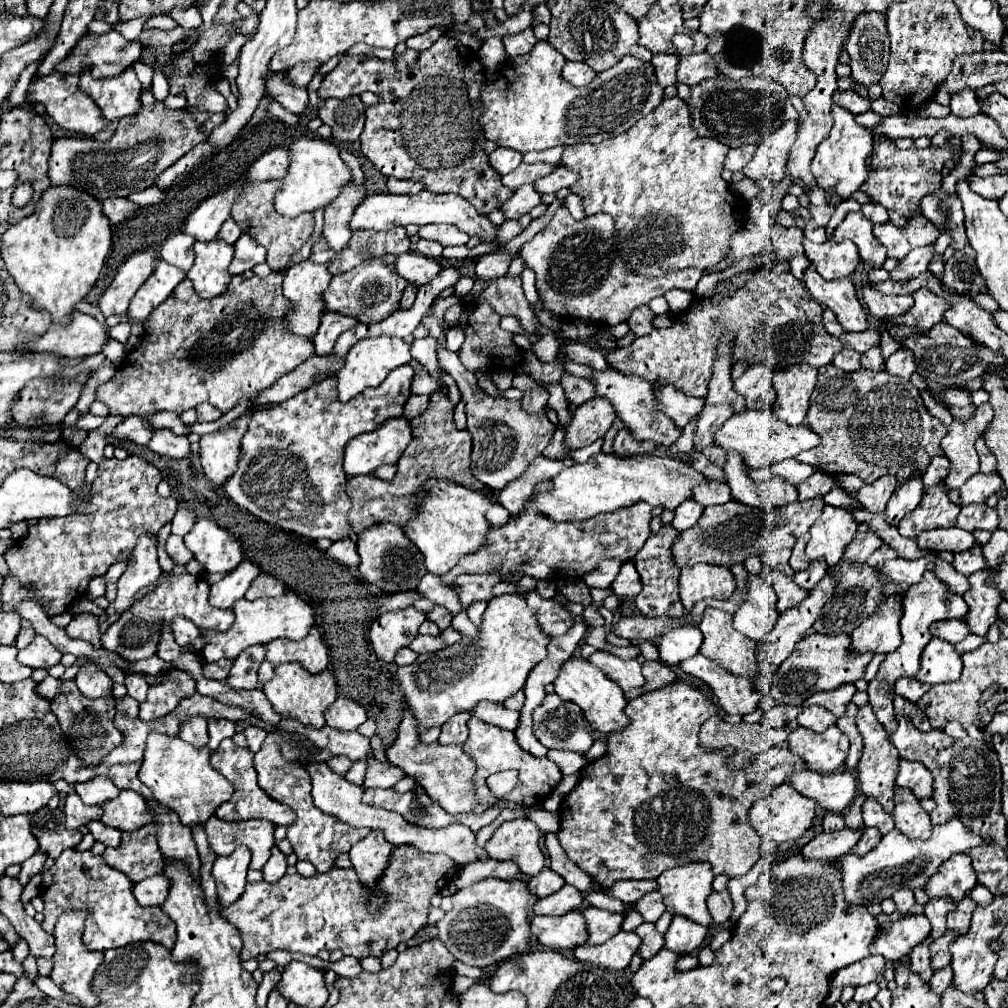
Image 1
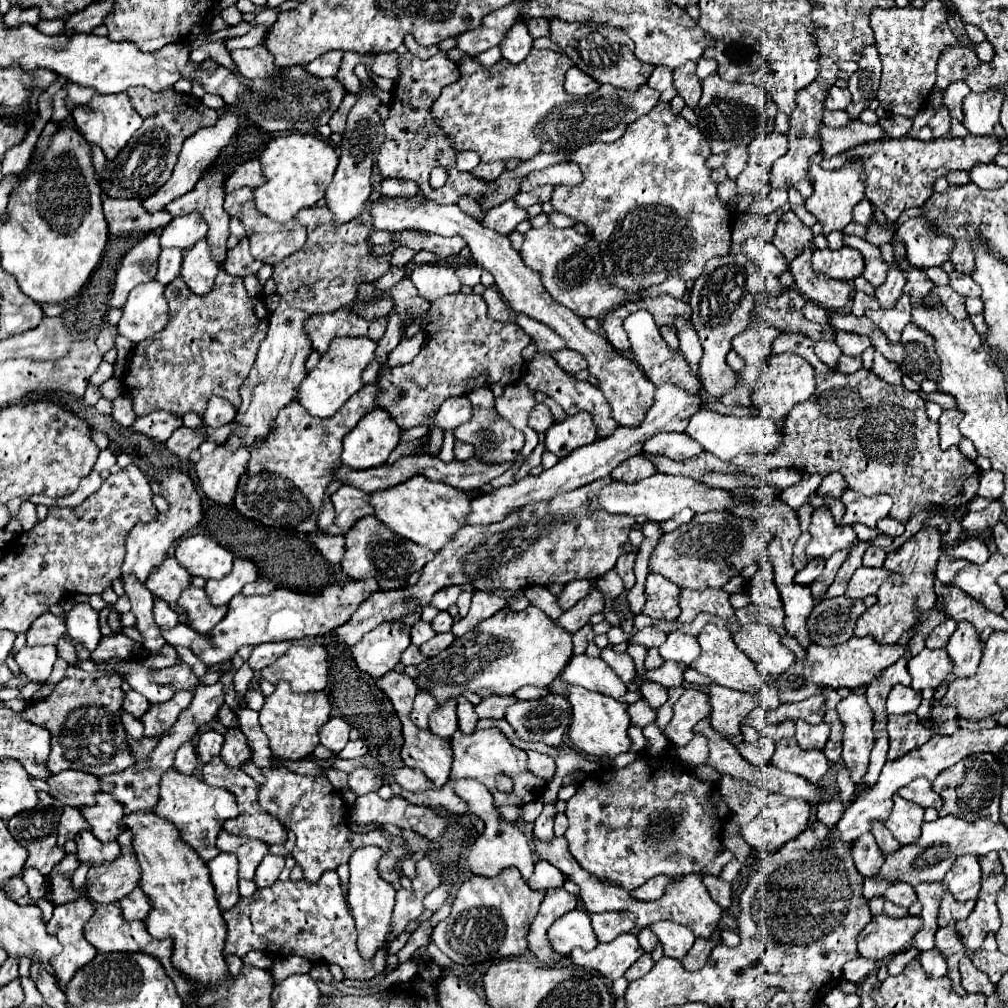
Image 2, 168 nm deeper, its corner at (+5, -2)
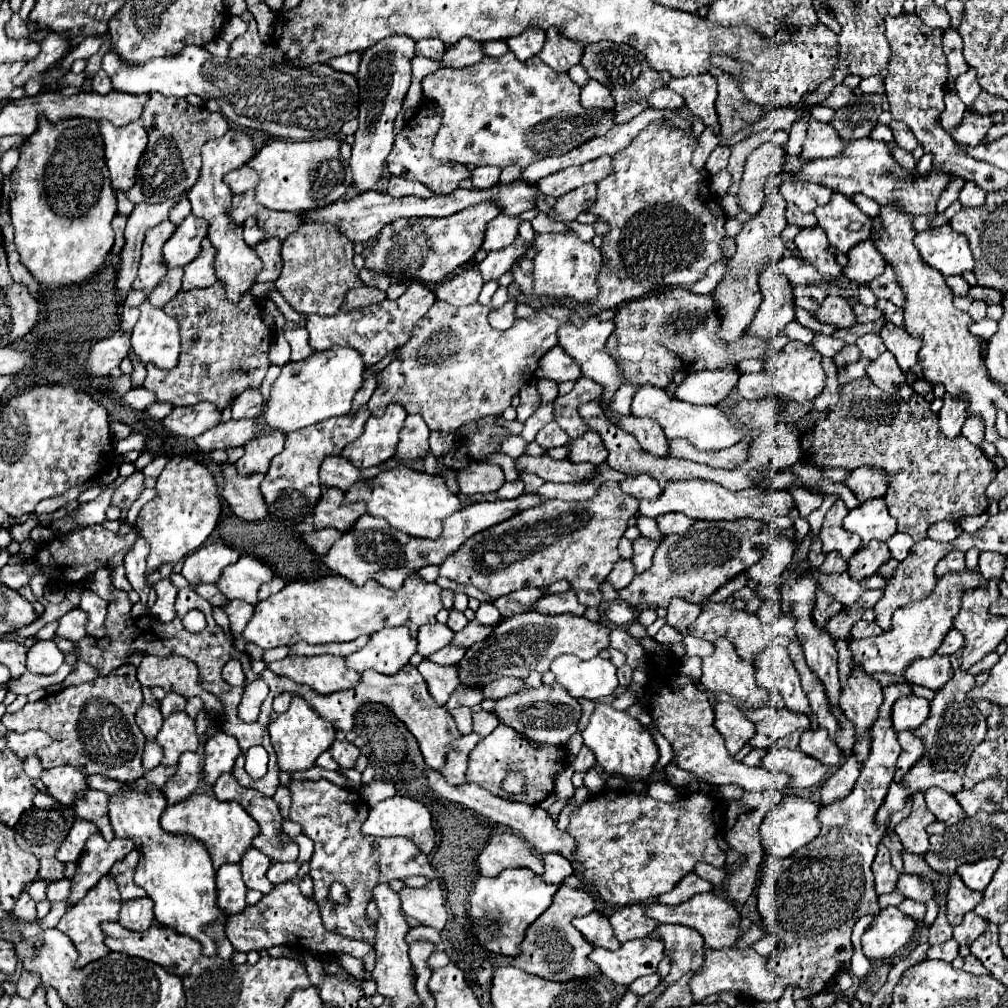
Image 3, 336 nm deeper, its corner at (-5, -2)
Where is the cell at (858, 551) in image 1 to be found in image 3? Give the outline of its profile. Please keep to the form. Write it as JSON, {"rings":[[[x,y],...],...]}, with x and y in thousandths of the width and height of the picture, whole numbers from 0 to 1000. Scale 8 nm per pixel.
{"rings":[[[810,586],[810,600],[806,606],[806,614],[812,622],[817,622],[823,616],[823,612],[827,612],[833,604],[835,600],[831,600],[831,596],[827,596],[823,590],[815,586]]]}

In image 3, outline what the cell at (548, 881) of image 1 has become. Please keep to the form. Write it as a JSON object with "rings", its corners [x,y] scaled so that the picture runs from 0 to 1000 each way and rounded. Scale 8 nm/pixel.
{"rings":[[[540,846],[538,852],[540,852],[540,868],[538,868],[538,872],[542,876],[558,876],[563,868],[569,866],[567,856],[562,850],[554,848],[554,846]]]}

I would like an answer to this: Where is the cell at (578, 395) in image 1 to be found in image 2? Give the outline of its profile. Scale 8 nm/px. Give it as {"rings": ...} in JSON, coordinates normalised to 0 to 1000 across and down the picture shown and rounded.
{"rings":[[[532,348],[530,356],[522,364],[522,372],[518,374],[518,378],[524,382],[526,388],[540,390],[540,392],[548,394],[552,400],[556,400],[558,406],[562,408],[562,412],[569,412],[573,408],[585,408],[589,412],[593,426],[595,426],[593,434],[599,434],[599,430],[607,430],[607,426],[613,422],[605,412],[605,406],[603,406],[603,400],[601,400],[597,388],[587,384],[583,378],[573,378],[567,372],[560,370],[560,366],[550,358],[548,350],[544,350],[544,348]]]}

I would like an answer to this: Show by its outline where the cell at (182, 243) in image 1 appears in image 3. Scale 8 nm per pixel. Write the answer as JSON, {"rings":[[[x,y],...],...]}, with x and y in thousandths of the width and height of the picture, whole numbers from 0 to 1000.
{"rings":[[[167,267],[167,271],[155,283],[153,291],[147,293],[147,301],[161,307],[165,299],[169,299],[179,289],[179,283],[181,283],[181,267]]]}

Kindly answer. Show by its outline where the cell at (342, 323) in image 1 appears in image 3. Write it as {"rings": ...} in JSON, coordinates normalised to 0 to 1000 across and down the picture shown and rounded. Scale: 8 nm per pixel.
{"rings":[[[409,279],[405,289],[399,295],[391,297],[391,299],[381,297],[379,301],[361,305],[361,307],[355,307],[355,309],[349,309],[349,311],[335,309],[335,311],[327,313],[327,314],[308,313],[304,316],[304,324],[308,328],[308,344],[312,348],[325,348],[331,342],[347,344],[347,346],[355,348],[361,354],[363,364],[369,364],[379,354],[383,354],[391,346],[399,344],[407,336],[409,324],[429,305],[431,299],[433,299],[431,291],[421,281]]]}

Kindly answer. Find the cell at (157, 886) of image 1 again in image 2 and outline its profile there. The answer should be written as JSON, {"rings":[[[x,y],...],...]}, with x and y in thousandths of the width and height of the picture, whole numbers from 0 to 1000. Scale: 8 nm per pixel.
{"rings":[[[135,880],[129,888],[125,888],[119,894],[119,900],[121,900],[123,912],[129,912],[129,914],[131,912],[145,912],[147,906],[151,904],[151,896],[145,890],[145,886],[141,884],[141,880]]]}

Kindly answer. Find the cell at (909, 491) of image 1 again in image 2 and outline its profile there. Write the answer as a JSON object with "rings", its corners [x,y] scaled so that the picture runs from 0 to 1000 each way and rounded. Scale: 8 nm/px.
{"rings":[[[877,513],[871,517],[871,525],[877,529],[877,531],[883,531],[883,533],[889,533],[889,531],[895,531],[897,529],[897,519],[895,517],[889,517],[887,513]]]}

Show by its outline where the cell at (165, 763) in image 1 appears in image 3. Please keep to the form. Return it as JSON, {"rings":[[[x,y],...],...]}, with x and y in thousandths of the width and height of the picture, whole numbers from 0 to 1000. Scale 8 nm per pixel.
{"rings":[[[190,789],[185,795],[167,799],[161,807],[159,820],[169,828],[187,828],[198,834],[212,856],[212,862],[218,862],[222,856],[238,856],[242,846],[250,840],[252,830],[256,828],[256,816],[244,809],[236,797],[220,797],[212,789]]]}

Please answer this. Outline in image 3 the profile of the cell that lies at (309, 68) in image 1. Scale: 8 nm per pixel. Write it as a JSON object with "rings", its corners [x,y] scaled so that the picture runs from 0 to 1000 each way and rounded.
{"rings":[[[343,53],[339,57],[333,57],[331,61],[327,61],[327,64],[339,72],[355,72],[355,63],[357,63],[357,55],[355,53]]]}

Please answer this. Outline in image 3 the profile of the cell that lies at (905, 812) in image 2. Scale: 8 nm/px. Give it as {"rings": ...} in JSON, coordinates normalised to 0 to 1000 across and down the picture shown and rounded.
{"rings":[[[907,787],[905,791],[905,807],[889,820],[893,836],[901,846],[917,848],[923,840],[919,820],[929,814],[929,811],[919,803],[917,787]]]}

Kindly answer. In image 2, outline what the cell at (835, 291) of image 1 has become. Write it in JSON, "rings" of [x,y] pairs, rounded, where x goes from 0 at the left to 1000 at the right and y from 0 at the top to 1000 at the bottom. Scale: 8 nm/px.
{"rings":[[[798,247],[784,261],[784,271],[788,273],[792,289],[802,299],[815,303],[821,311],[835,309],[843,301],[843,283],[837,279],[829,279],[829,277],[817,275],[815,271],[806,269],[804,251],[806,251],[806,247]]]}

